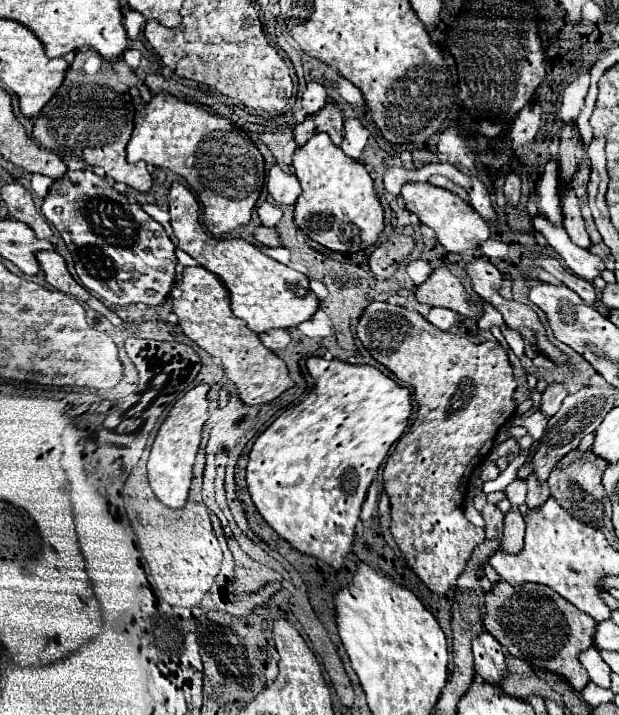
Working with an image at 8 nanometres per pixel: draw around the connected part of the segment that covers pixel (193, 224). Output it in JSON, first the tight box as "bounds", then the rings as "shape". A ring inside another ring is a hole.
{"bounds":[168,182,318,334],"shape":[[[174,182],[168,192],[168,206],[172,230],[178,238],[178,248],[190,254],[200,266],[208,268],[222,280],[222,284],[230,292],[232,314],[242,318],[252,332],[260,334],[270,328],[292,328],[314,316],[314,312],[318,310],[318,298],[310,290],[308,278],[304,274],[268,258],[246,240],[214,238],[206,234],[198,220],[198,200],[186,186],[178,182]]]}

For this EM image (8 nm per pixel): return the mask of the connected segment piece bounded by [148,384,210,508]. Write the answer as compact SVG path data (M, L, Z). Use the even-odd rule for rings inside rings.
M198 384L190 392L186 392L170 410L166 420L162 422L156 440L150 450L148 460L148 478L156 498L168 508L182 508L188 498L188 488L192 480L192 464L200 446L202 426L208 420L208 384Z

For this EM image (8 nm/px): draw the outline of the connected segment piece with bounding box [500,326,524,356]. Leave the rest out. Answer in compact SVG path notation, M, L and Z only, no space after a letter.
M502 326L500 330L502 330L502 336L506 338L508 346L514 350L514 354L516 354L516 356L522 356L522 354L524 354L524 340L522 340L522 336L520 336L516 330L508 328L508 326Z

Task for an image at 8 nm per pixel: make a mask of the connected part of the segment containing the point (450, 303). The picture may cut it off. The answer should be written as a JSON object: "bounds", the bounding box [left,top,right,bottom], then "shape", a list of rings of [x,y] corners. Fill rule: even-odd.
{"bounds":[414,266,482,318],"shape":[[[444,266],[436,268],[426,282],[416,286],[414,296],[418,302],[424,302],[428,306],[448,308],[468,318],[478,318],[482,314],[482,310],[472,304],[462,282]]]}

